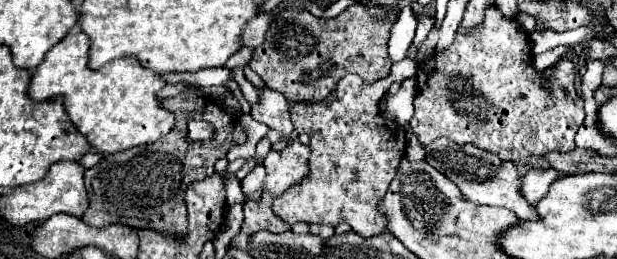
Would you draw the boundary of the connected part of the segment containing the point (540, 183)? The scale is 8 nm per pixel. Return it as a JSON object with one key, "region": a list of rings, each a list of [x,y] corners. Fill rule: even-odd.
{"region":[[[551,167],[547,169],[531,169],[523,175],[523,183],[521,183],[521,191],[523,191],[523,197],[535,205],[537,201],[541,201],[545,195],[547,195],[547,189],[549,185],[559,177],[559,173]]]}

